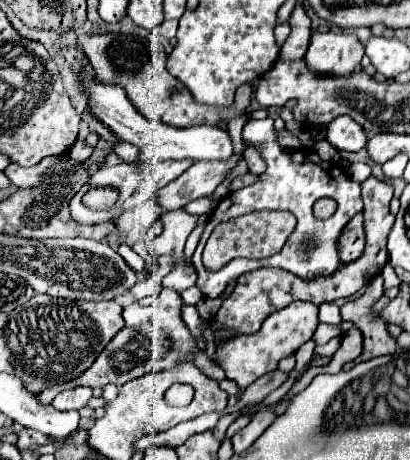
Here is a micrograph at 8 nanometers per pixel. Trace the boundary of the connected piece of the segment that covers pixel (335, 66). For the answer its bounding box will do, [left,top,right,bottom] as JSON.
[305,33,365,75]

